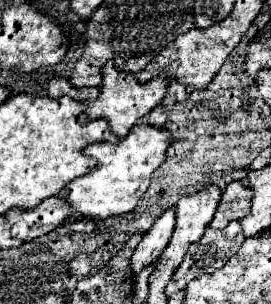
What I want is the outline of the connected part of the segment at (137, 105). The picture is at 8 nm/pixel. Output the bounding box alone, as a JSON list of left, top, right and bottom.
[77,62,167,138]

